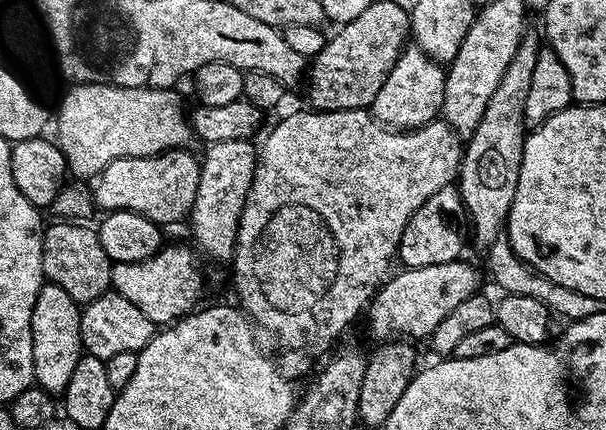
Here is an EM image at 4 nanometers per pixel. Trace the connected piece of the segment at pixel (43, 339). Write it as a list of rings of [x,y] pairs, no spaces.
[[[43,283],[40,294],[36,294],[36,306],[32,306],[32,366],[34,367],[34,384],[51,394],[65,393],[68,378],[76,370],[76,362],[84,354],[80,322],[82,308],[60,290],[60,286]]]

